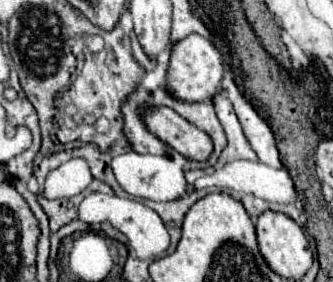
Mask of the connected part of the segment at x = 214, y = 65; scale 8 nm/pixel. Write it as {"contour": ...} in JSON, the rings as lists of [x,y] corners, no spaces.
{"contour":[[[190,34],[184,40],[174,44],[172,56],[168,62],[166,80],[168,80],[168,86],[172,88],[172,94],[178,100],[202,102],[202,100],[212,98],[218,92],[218,84],[222,80],[222,74],[224,74],[224,68],[222,68],[220,52],[206,38],[202,38],[198,34]]]}

